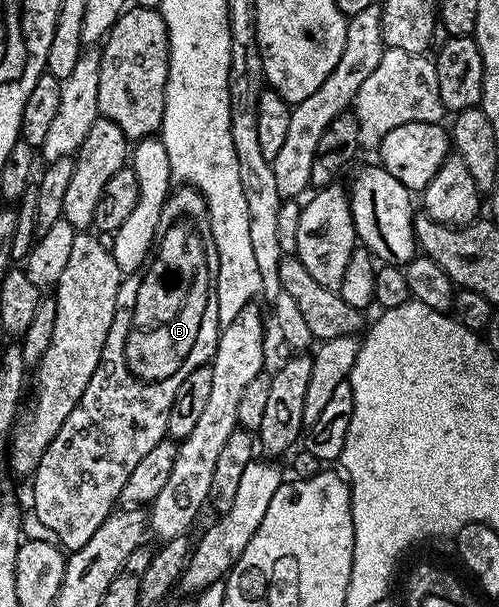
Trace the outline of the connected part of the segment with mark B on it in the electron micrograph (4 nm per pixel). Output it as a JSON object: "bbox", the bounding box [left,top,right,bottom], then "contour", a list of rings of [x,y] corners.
{"bbox":[32,186,220,552],"contour":[[[175,186],[166,199],[166,204],[160,217],[160,225],[156,229],[154,247],[150,250],[149,257],[146,258],[140,269],[129,272],[122,280],[120,293],[116,297],[116,313],[112,317],[112,329],[108,329],[108,337],[102,350],[100,365],[96,369],[96,373],[92,373],[92,381],[88,381],[88,389],[84,389],[84,397],[80,397],[76,409],[72,409],[72,413],[68,413],[68,421],[64,421],[64,425],[60,425],[60,433],[56,433],[56,437],[52,437],[44,457],[40,457],[38,467],[34,470],[32,476],[32,482],[34,482],[32,510],[36,513],[36,517],[40,517],[40,521],[44,521],[44,525],[48,525],[48,529],[52,529],[52,533],[56,533],[58,543],[67,552],[80,549],[90,540],[92,533],[96,533],[96,529],[100,529],[100,525],[104,525],[104,521],[110,516],[111,511],[115,510],[116,504],[121,500],[122,490],[128,481],[128,476],[132,474],[132,469],[136,469],[136,465],[147,453],[152,453],[152,449],[156,449],[156,445],[161,439],[167,438],[166,422],[168,421],[168,409],[172,409],[172,403],[162,403],[162,405],[154,403],[150,407],[104,407],[106,401],[102,401],[102,385],[108,387],[110,383],[114,383],[114,381],[110,381],[110,377],[114,377],[118,381],[120,375],[130,375],[130,377],[134,377],[134,379],[130,379],[132,383],[154,383],[154,385],[134,385],[134,387],[154,387],[154,395],[148,395],[150,399],[172,399],[172,397],[176,397],[176,389],[180,389],[180,384],[184,381],[184,377],[188,377],[188,373],[192,373],[192,369],[205,367],[213,360],[214,350],[218,344],[218,336],[220,334],[217,294],[218,263],[214,253],[214,238],[210,228],[210,217],[206,214],[206,202],[195,187]]]}

